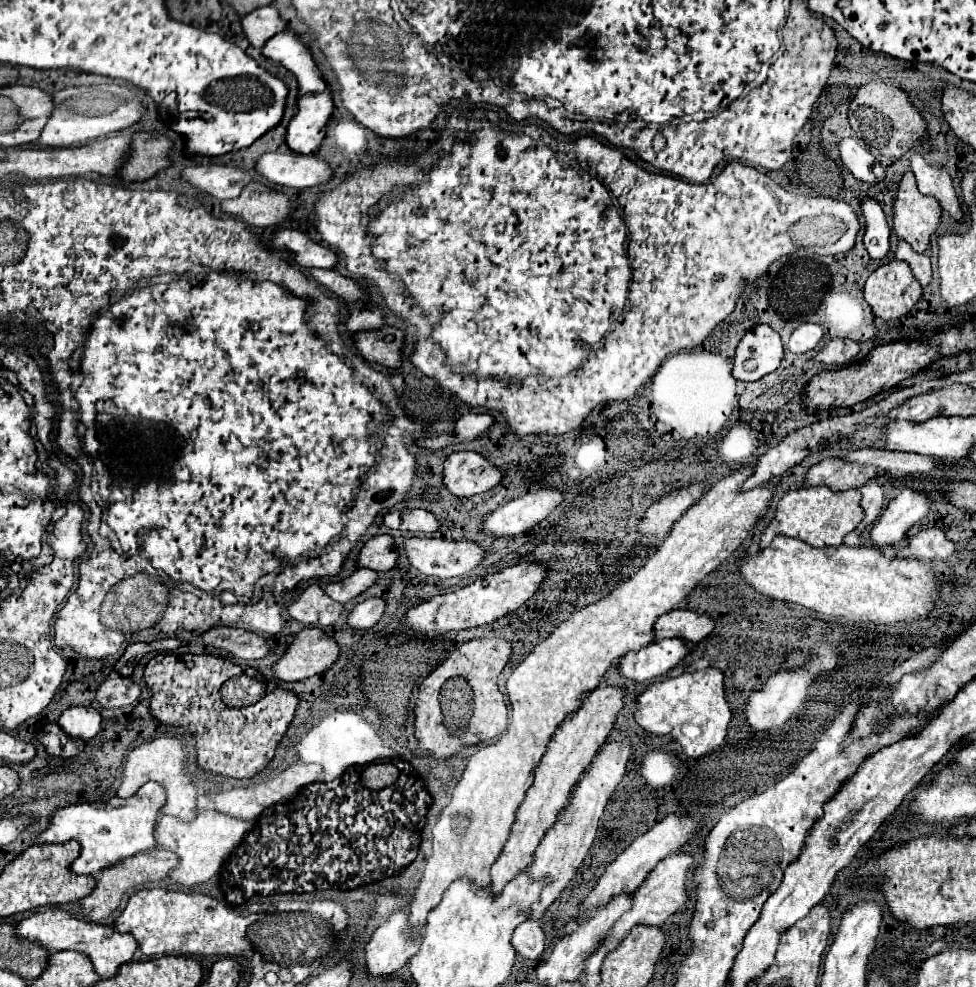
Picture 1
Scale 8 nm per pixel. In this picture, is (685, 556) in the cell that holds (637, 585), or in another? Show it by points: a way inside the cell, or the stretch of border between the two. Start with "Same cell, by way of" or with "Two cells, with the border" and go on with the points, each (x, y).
Same cell, by way of (661, 576)

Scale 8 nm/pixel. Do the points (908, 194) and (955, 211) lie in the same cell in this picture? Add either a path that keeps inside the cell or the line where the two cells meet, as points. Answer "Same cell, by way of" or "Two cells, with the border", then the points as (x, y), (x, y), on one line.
Two cells, with the border (911, 171), (914, 173), (918, 190), (923, 195), (933, 196), (938, 201), (938, 204), (940, 204), (943, 210)

